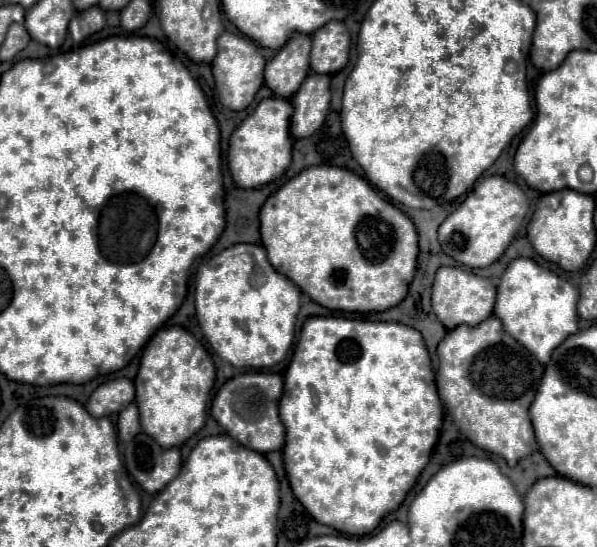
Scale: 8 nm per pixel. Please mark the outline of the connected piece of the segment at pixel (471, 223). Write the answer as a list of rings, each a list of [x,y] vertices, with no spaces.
[[[484,176],[474,184],[466,200],[440,224],[438,228],[440,246],[450,258],[470,268],[490,266],[508,248],[526,212],[528,212],[528,198],[518,184],[506,180],[504,176]]]

